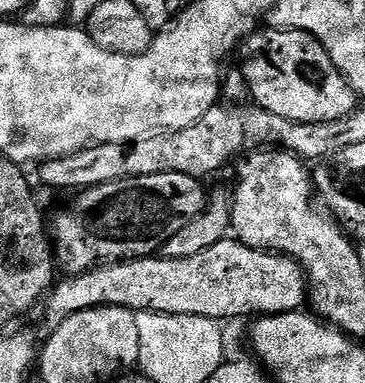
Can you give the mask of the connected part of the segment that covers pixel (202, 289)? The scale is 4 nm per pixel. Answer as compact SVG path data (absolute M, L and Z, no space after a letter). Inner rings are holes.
M226 239L215 243L215 247L207 247L207 251L199 251L199 255L191 255L187 259L171 259L164 255L154 255L152 257L138 257L135 261L120 261L114 265L103 265L99 269L92 269L86 273L69 275L64 278L66 281L58 280L53 288L49 290L44 302L45 321L49 324L50 330L57 329L67 319L71 319L71 315L75 315L79 311L87 311L95 307L123 307L124 309L132 309L134 313L174 313L175 315L195 315L196 317L209 317L212 321L218 323L226 323L232 317L249 317L256 318L258 315L272 315L275 313L295 313L298 312L306 304L307 301L307 282L305 273L301 270L301 265L292 257L284 257L282 253L271 253L263 249L252 249L247 247L239 240Z

